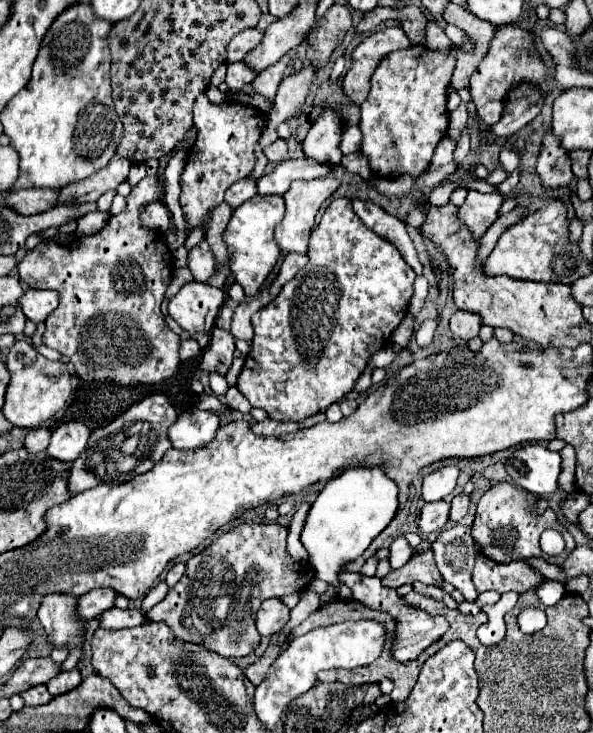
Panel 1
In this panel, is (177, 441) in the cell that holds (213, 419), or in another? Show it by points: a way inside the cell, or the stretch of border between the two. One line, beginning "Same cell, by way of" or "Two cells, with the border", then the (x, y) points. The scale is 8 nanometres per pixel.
Same cell, by way of (200, 436)

